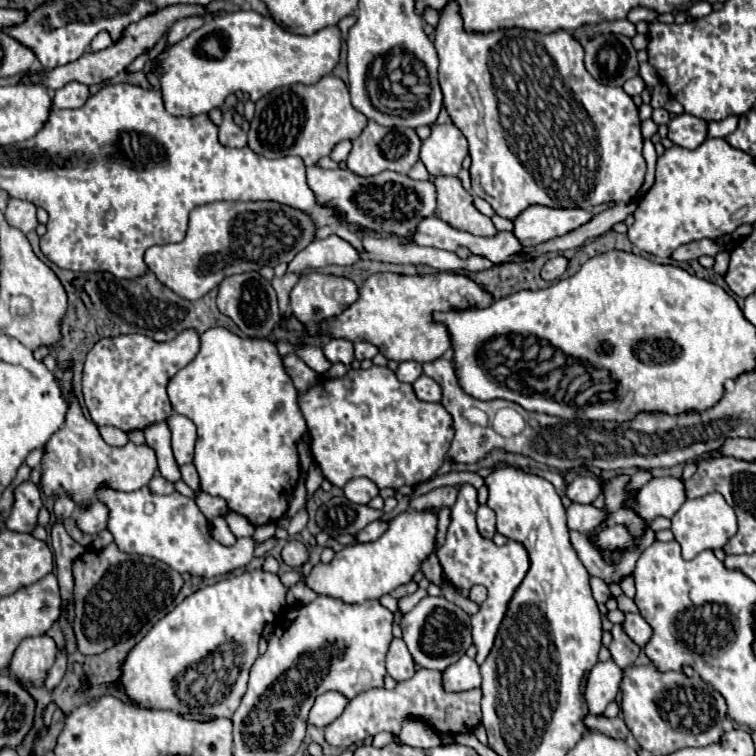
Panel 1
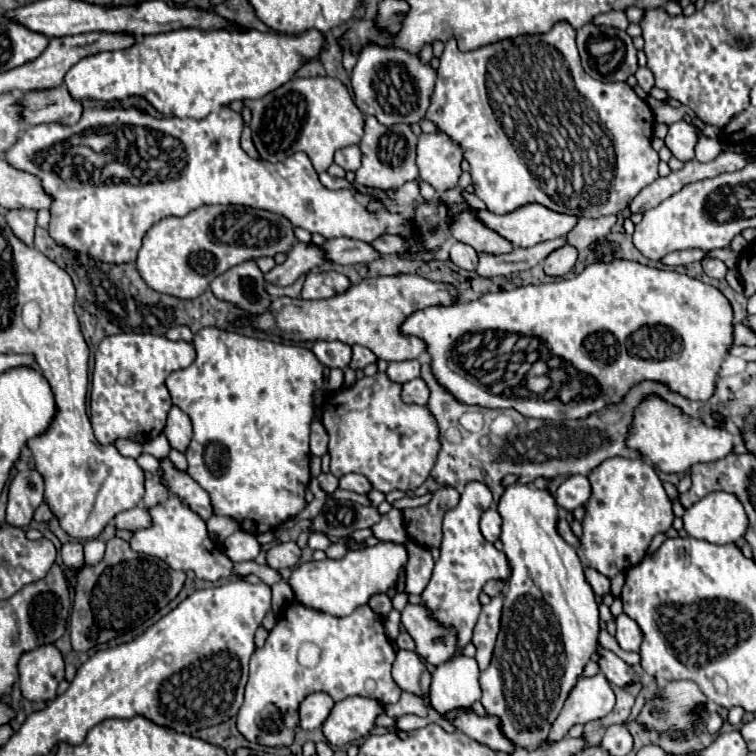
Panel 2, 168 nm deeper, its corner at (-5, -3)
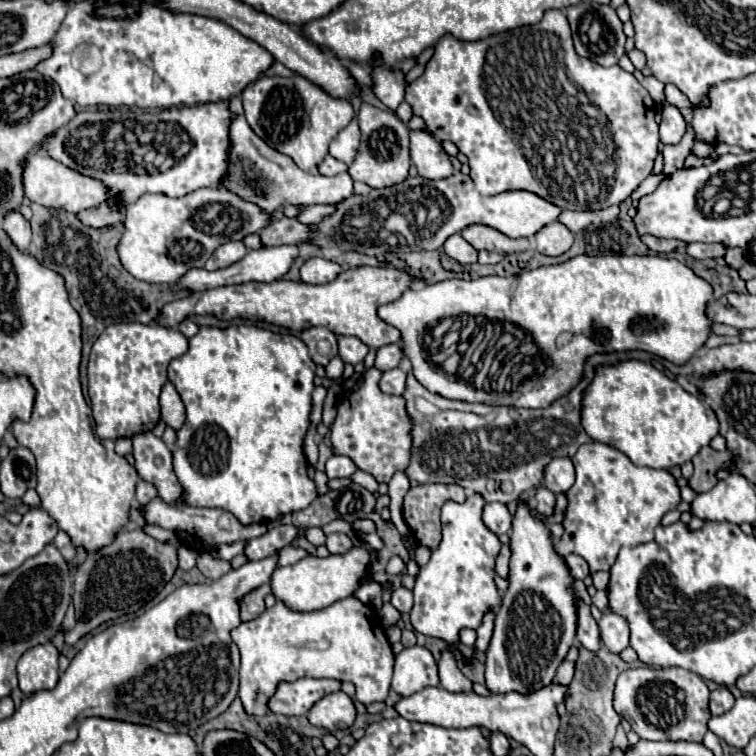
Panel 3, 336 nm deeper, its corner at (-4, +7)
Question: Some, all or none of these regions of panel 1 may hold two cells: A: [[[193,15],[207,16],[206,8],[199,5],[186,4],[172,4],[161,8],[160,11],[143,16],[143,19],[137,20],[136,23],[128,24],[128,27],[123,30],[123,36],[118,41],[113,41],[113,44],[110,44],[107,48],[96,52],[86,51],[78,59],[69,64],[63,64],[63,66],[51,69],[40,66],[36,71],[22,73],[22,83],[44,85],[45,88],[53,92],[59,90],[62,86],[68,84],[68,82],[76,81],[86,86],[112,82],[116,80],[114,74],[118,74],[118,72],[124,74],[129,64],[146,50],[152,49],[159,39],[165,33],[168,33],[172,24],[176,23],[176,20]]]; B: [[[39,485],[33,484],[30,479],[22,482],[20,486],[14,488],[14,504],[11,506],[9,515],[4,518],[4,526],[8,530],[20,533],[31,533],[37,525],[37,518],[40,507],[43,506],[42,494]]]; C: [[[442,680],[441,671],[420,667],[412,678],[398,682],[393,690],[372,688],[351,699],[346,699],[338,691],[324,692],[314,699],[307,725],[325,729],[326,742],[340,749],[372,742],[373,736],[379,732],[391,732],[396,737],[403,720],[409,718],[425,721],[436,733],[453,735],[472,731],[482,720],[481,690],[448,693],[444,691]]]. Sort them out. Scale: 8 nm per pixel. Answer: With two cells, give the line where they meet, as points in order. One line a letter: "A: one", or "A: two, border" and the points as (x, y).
A: one
B: one
C: two, border (349, 699), (341, 712), (325, 728)

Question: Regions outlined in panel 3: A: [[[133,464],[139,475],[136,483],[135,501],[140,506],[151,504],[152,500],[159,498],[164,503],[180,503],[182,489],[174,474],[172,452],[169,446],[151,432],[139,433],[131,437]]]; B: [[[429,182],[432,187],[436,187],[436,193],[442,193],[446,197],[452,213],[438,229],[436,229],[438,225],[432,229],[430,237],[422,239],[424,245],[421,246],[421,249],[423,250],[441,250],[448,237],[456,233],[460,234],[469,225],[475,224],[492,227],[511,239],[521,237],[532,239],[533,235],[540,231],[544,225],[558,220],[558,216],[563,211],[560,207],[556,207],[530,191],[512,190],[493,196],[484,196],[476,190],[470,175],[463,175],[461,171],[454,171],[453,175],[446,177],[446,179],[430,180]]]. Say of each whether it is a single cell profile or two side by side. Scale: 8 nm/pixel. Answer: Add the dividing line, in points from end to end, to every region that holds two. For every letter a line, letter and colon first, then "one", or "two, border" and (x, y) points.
A: two, border (140, 479), (150, 483), (156, 489), (158, 497)
B: one

